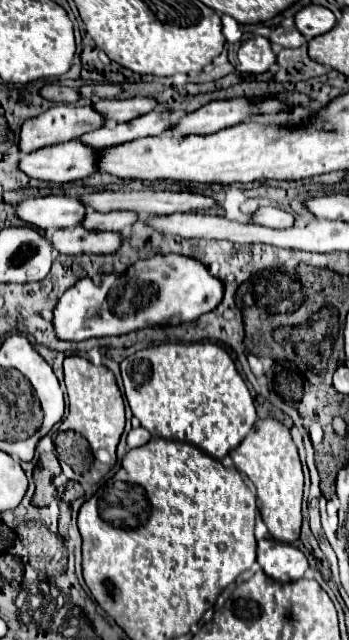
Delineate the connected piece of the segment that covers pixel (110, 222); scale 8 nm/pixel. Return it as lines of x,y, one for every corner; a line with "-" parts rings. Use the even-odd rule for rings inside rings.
87,212
85,220
81,220
81,226
91,232
125,232
133,222
137,222
135,212
107,212
107,214
97,214
97,212

